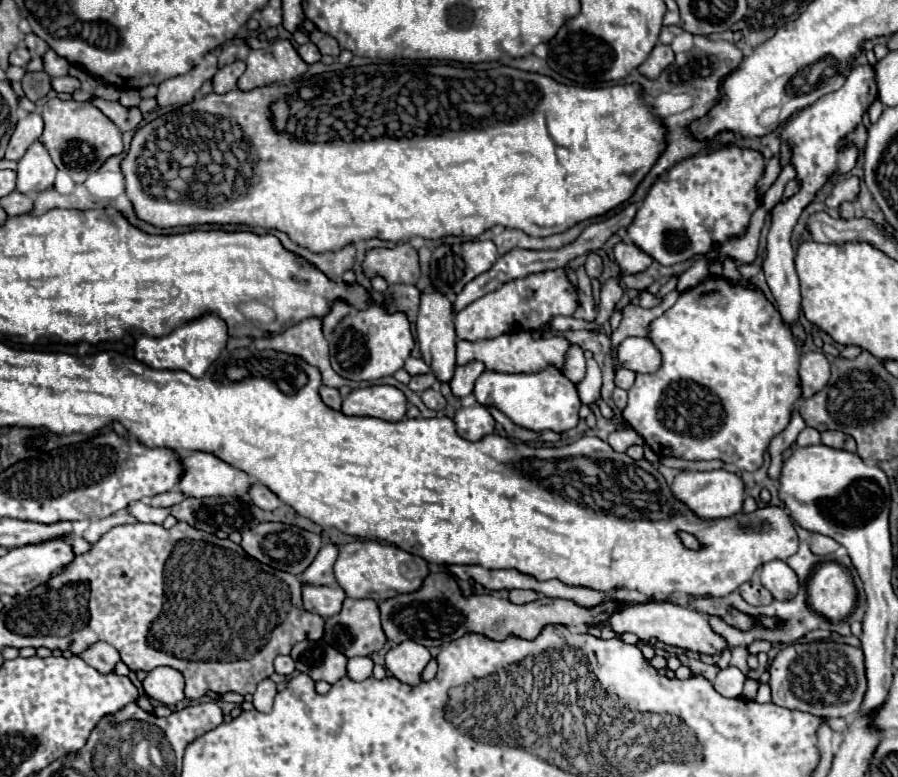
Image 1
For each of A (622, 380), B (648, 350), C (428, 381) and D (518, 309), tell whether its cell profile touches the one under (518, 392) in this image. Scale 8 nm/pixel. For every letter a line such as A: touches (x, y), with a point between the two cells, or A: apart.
A: apart
B: apart
C: apart
D: apart

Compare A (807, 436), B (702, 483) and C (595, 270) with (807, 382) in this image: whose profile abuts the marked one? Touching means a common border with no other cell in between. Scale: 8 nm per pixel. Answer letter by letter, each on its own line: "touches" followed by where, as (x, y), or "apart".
A: apart
B: apart
C: apart

